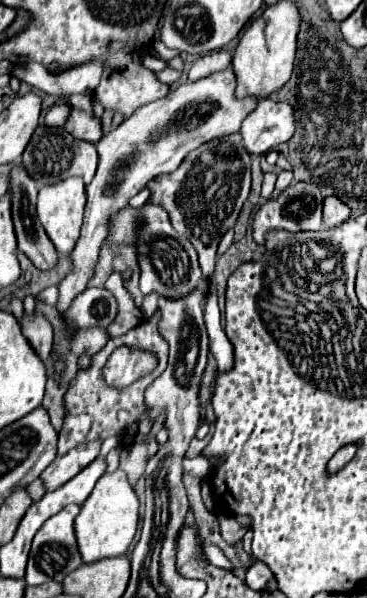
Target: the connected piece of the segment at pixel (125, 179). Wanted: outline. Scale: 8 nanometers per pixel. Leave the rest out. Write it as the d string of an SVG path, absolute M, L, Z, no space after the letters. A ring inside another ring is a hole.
M227 68L197 82L181 84L179 88L171 90L169 96L165 96L163 100L155 100L143 108L137 108L133 116L121 122L119 128L115 128L97 142L99 168L85 190L85 222L81 228L81 238L71 252L75 270L59 284L57 308L61 314L65 312L67 304L71 304L71 300L81 290L85 290L89 278L93 276L93 268L97 264L97 256L105 240L111 214L127 206L129 198L135 196L149 180L161 174L175 172L191 150L219 136L239 132L241 122L251 112L251 108L255 108L255 104L255 98L235 98L235 74L231 68Z

